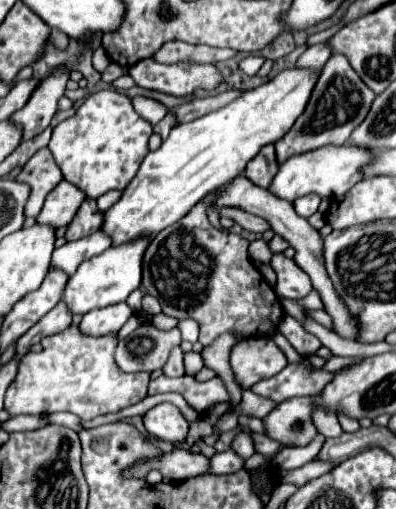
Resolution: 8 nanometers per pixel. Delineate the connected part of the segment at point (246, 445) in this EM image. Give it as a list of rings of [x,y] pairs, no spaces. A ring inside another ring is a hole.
[[[241,430],[241,432],[233,438],[233,442],[231,442],[231,450],[233,450],[235,454],[239,454],[243,460],[247,460],[249,456],[253,456],[253,454],[255,454],[255,442],[253,442],[251,432],[249,432],[249,430]]]

